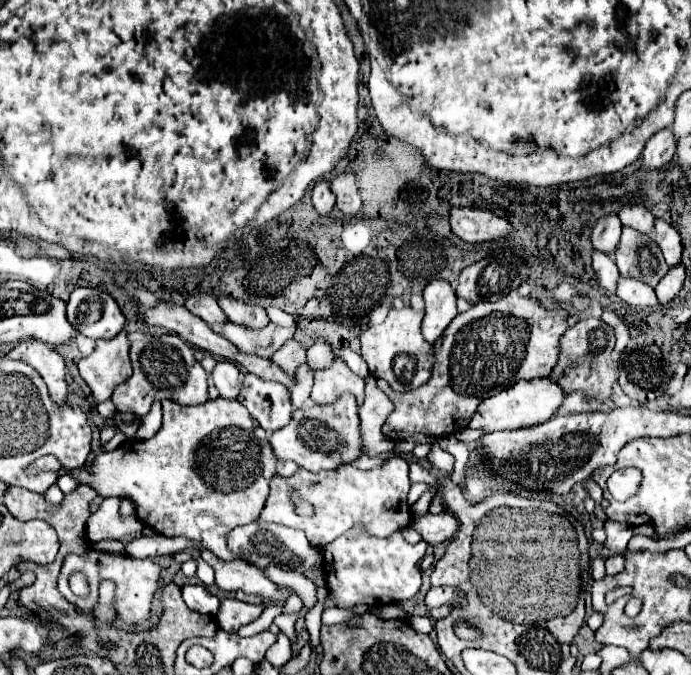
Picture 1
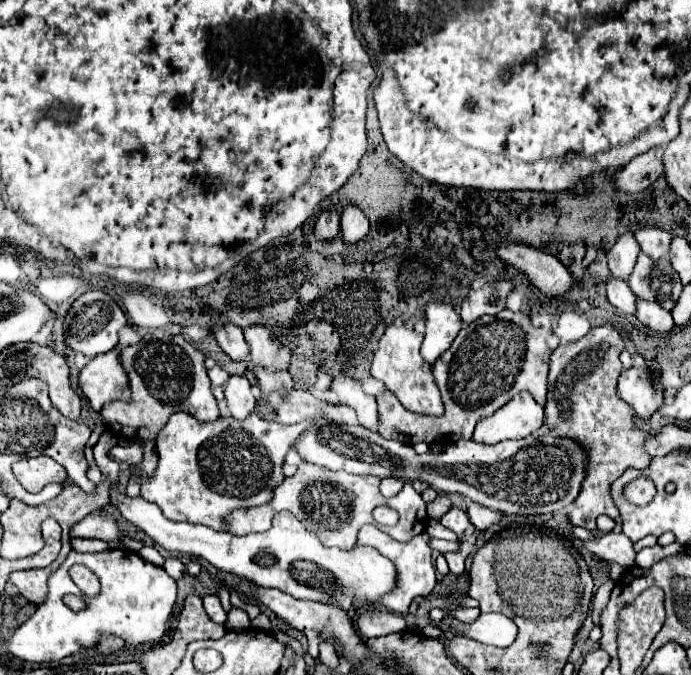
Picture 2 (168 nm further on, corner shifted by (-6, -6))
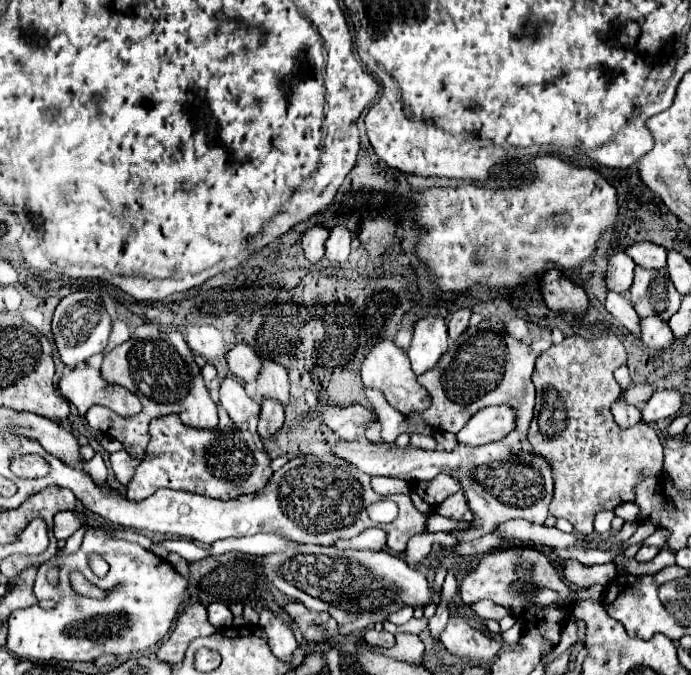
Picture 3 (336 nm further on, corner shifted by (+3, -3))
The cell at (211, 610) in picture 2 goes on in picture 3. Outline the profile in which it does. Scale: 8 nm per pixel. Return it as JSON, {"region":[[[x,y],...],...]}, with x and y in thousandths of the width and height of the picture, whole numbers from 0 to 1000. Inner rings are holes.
{"region":[[[302,895],[300,907],[302,907],[302,921],[311,930],[331,930],[337,921],[337,910],[334,910],[331,898],[326,898],[326,895]]]}

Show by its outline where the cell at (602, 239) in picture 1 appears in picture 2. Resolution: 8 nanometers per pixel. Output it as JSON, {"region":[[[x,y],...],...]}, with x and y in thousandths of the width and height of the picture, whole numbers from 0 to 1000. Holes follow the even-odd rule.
{"region":[[[915,345],[897,348],[894,357],[886,363],[886,369],[880,372],[880,396],[883,396],[883,404],[889,410],[909,413],[909,407],[918,399],[918,390],[920,390],[923,375],[926,375],[926,366],[923,366],[918,348]]]}

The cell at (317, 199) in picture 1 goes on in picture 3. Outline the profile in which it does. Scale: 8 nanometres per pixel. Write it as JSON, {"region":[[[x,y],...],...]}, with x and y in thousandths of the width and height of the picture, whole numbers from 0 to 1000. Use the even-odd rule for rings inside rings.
{"region":[[[453,335],[438,347],[438,373],[450,391],[459,391],[467,382],[467,376],[470,376],[467,361],[470,361],[473,350],[476,350],[476,341],[467,335]]]}

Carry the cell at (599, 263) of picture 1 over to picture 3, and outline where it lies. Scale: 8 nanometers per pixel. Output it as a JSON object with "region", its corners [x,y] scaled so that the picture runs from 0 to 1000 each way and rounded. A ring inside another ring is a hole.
{"region":[[[881,433],[878,436],[878,447],[876,447],[876,456],[887,465],[887,471],[904,483],[910,492],[916,492],[919,498],[925,498],[925,468],[922,462],[916,459],[913,447],[899,439],[899,436],[890,436],[890,433]]]}

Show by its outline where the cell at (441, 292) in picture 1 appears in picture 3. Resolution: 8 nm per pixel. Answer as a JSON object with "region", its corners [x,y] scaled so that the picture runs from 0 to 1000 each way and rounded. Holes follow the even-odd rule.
{"region":[[[638,468],[609,471],[601,480],[598,504],[592,513],[592,533],[601,554],[624,548],[647,521],[647,483]]]}

